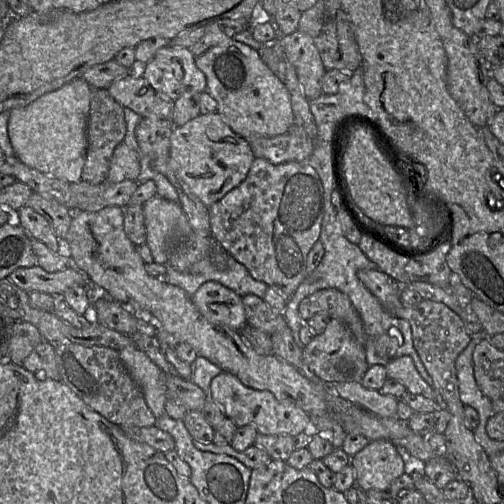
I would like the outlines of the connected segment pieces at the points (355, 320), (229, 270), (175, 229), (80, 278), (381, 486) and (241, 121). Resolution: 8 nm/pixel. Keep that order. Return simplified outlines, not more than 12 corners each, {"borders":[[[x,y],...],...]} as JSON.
{"borders":[[[337,289],[319,290],[300,302],[304,321],[322,313],[343,322],[365,348],[361,316]],[[218,242],[189,272],[166,266],[165,282],[193,296],[209,281],[261,299],[266,283]],[[155,195],[143,205],[146,243],[166,265],[178,232],[192,229],[179,203]],[[74,266],[48,273],[18,268],[6,279],[26,293],[61,298],[74,286],[95,287]],[[387,440],[351,457],[355,486],[387,492],[406,472],[404,454]],[[251,47],[197,56],[216,113],[242,138],[294,125],[287,88]]]}

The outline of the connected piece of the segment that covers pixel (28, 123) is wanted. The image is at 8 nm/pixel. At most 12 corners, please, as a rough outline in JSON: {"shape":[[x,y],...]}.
{"shape":[[77,78],[12,109],[15,157],[80,182],[91,92]]}

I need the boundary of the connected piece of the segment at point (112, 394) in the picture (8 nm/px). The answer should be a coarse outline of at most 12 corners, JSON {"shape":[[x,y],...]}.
{"shape":[[55,345],[60,381],[118,426],[156,426],[117,350]]}

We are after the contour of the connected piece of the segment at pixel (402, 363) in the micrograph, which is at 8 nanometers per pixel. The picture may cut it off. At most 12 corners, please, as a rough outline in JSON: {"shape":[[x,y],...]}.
{"shape":[[411,357],[393,358],[387,377],[409,393],[436,399]]}

